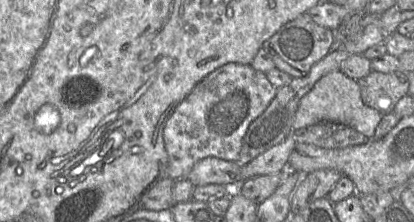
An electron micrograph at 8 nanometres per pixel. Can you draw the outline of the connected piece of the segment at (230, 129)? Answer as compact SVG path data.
M228 63L222 67L217 68L207 77L205 77L194 89L193 91L173 110L168 119L165 122L163 128L163 139L165 144L165 149L168 154L167 163L167 176L173 180L187 179L187 176L193 169L194 165L200 160L208 157L218 158L224 161L237 162L242 146L242 140L246 131L251 124L270 104L277 93L277 88L275 88L270 81L267 79L265 73L255 70L250 64L236 64Z

